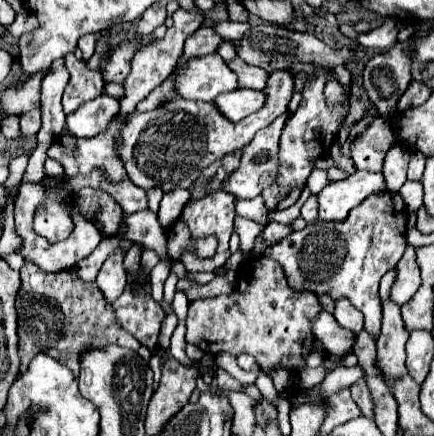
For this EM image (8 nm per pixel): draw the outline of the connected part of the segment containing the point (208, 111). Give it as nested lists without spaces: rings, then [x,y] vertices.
[[[274,70],[266,92],[266,108],[236,124],[222,116],[216,104],[206,104],[202,100],[176,98],[152,112],[130,114],[120,140],[122,160],[126,162],[130,180],[144,190],[154,186],[160,186],[164,192],[174,188],[190,188],[190,184],[194,184],[202,176],[202,170],[208,168],[214,160],[220,160],[226,154],[244,148],[260,128],[270,126],[278,116],[286,112],[294,94],[294,74],[288,70]]]

